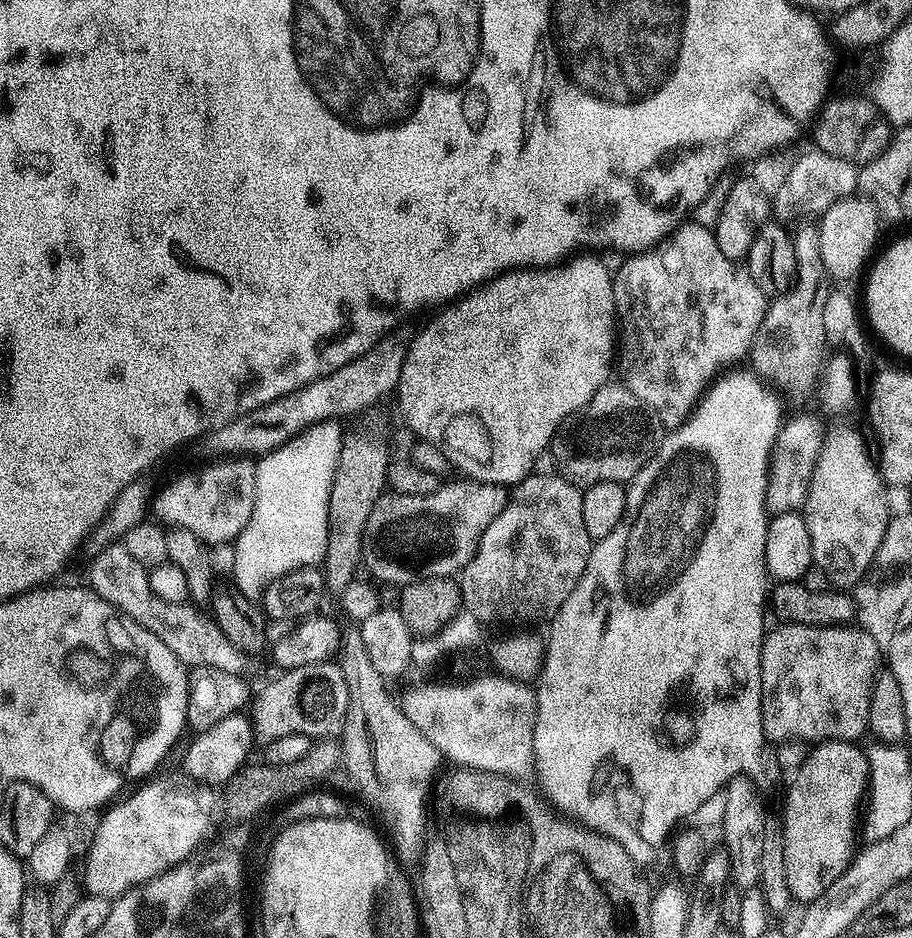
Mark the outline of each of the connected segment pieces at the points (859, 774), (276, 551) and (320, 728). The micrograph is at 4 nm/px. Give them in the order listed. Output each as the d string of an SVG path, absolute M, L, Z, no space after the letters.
M821 740L809 751L802 766L791 777L792 785L788 788L788 797L784 800L784 839L786 876L792 891L793 901L811 902L848 869L854 860L852 842L858 828L856 811L861 811L870 777L868 774L868 757L865 749L856 742L846 740Z
M319 420L255 461L254 510L250 514L250 522L246 522L231 549L232 580L236 583L235 591L239 595L259 601L271 584L286 574L299 568L323 565L328 541L330 486L334 482L334 470L338 466L338 454L342 450L345 434L345 429L340 426L340 420Z
M329 662L314 666L298 666L289 672L281 671L277 680L272 680L260 693L255 693L250 704L250 714L254 732L261 741L267 742L274 738L283 738L286 734L302 734L313 738L328 738L332 732L341 727L348 715L348 687L339 663Z

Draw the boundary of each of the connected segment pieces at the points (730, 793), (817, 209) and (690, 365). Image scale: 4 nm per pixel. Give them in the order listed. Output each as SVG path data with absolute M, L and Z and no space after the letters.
M734 776L723 789L726 806L718 828L724 835L723 851L728 853L732 874L731 883L741 890L752 890L759 885L761 875L761 855L763 836L770 832L768 820L764 817L764 800L761 789L757 788L747 776Z
M819 150L804 152L792 165L787 165L786 171L775 190L771 193L772 212L775 213L781 221L796 220L803 221L805 218L816 218L824 213L834 202L846 199L847 196L853 195L857 191L860 183L860 168L851 164L846 158L834 158L834 154L826 154Z
M685 222L679 228L672 231L672 235L648 248L645 252L637 252L629 255L620 264L620 269L615 269L612 277L612 289L614 290L614 306L616 307L616 319L618 321L618 376L625 388L642 402L649 413L658 421L659 427L664 430L677 428L682 421L687 420L692 414L692 409L700 402L700 397L708 390L712 381L717 379L729 367L731 360L740 360L752 351L752 344L756 341L758 326L762 326L762 318L768 309L770 298L750 278L747 267L743 263L726 258L716 241L716 233L711 227L704 224L692 224Z

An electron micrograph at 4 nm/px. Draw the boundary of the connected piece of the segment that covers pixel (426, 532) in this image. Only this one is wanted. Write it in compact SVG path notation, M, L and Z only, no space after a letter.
M467 478L456 479L460 480L454 481L453 484L441 483L434 494L415 496L389 491L378 498L366 522L360 555L363 567L368 567L367 575L373 581L384 586L403 586L418 579L435 576L455 577L468 565L470 558L474 558L478 542L482 534L486 534L486 526L490 526L490 522L494 522L494 518L502 514L502 510L508 505L510 492L503 484L487 484L481 480Z

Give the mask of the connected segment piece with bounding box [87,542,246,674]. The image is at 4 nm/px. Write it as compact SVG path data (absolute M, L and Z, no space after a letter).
M123 543L110 544L95 554L97 556L88 568L89 581L87 580L92 591L98 593L106 602L110 602L110 606L117 608L122 616L129 616L135 624L150 630L154 638L166 642L166 646L170 646L170 650L180 659L181 664L189 669L217 668L230 674L241 674L245 671L244 653L230 646L230 638L222 634L215 622L211 622L206 616L199 616L196 613L199 611L191 603L162 602L162 598L158 598L150 590L148 569L142 562L134 562L134 558L130 558Z

